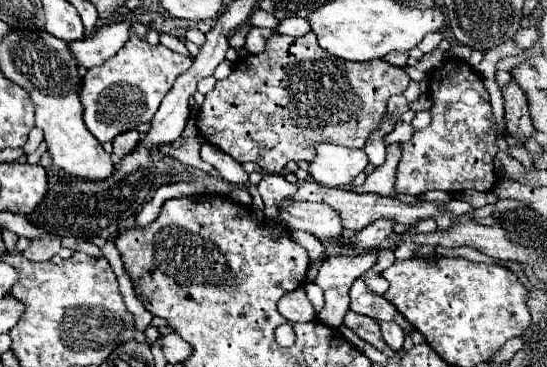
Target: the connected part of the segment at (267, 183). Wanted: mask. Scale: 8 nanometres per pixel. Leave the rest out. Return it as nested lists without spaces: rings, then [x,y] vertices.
[[[264,174],[258,184],[258,192],[264,202],[264,216],[268,224],[278,225],[278,204],[282,198],[292,196],[298,190],[296,184],[290,184],[282,174]]]

